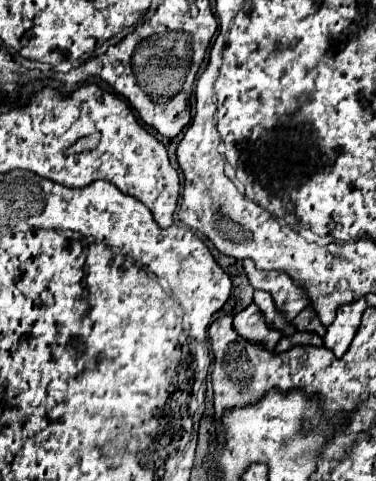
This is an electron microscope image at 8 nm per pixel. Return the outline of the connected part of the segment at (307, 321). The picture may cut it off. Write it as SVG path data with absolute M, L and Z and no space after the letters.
M304 308L294 320L292 320L292 326L300 332L314 332L318 336L324 336L326 334L326 326L320 324L320 320L314 316L314 310L312 308Z

